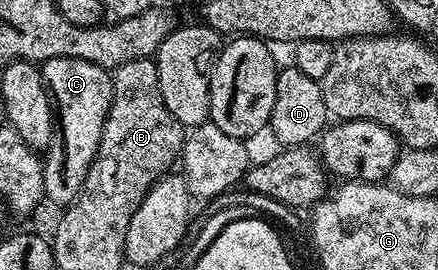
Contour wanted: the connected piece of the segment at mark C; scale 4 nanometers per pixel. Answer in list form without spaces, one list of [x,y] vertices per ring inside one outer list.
[[[71,57],[47,59],[40,64],[40,69],[53,105],[53,136],[43,152],[44,198],[68,205],[81,192],[93,158],[97,156],[113,96],[113,77],[104,67]]]

